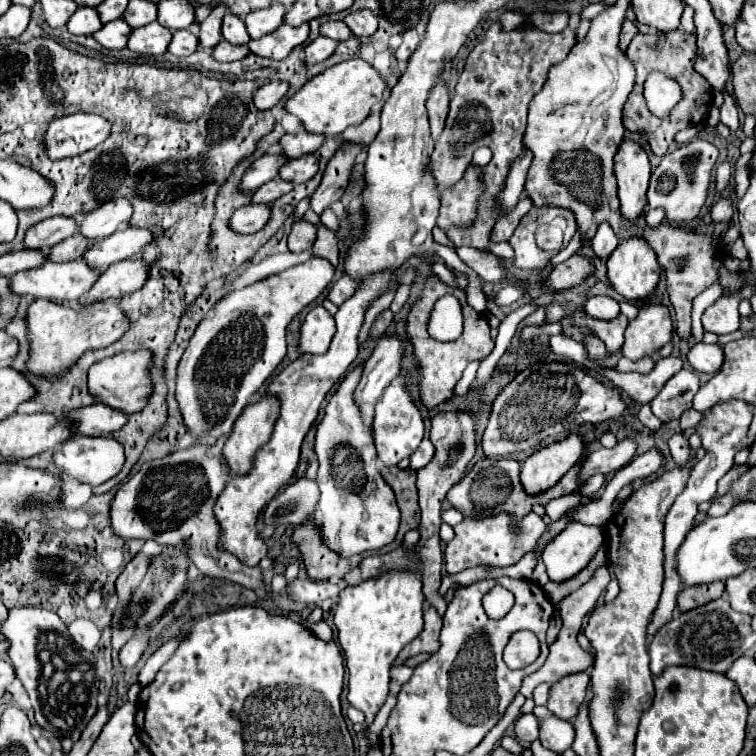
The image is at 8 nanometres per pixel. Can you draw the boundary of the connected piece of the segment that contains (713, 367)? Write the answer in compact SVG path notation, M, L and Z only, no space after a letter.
M697 343L687 353L687 363L699 373L717 373L723 365L723 349L719 345Z

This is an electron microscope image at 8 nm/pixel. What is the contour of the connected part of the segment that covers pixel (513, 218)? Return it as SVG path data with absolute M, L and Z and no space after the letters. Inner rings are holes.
M525 195L520 197L517 205L497 221L491 233L491 240L495 242L508 241L521 219L532 206L533 204L529 197Z

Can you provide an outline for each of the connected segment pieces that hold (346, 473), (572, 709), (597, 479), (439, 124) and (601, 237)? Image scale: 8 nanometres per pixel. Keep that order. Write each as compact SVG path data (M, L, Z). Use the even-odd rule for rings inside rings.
M363 365L349 371L337 393L331 397L325 417L317 425L315 451L319 459L317 485L321 499L317 503L317 529L323 543L339 553L351 557L365 551L389 545L399 529L399 509L391 487L377 469L377 453L371 431L361 423L359 407L353 401L353 389L361 379Z
M571 673L567 677L561 677L549 691L547 709L559 719L571 721L577 715L579 705L585 701L587 685L589 685L587 673Z
M597 474L589 478L583 486L580 487L582 495L591 495L599 491L606 480L606 475Z
M439 81L429 99L427 99L427 111L429 111L429 125L431 125L431 137L437 139L439 133L443 131L445 119L447 119L447 111L449 111L449 93L447 87L443 85L443 81Z
M603 223L599 225L595 237L591 239L591 247L593 247L595 255L599 259L603 259L603 261L613 253L613 249L617 247L617 243L619 243L619 237L615 237L615 231L611 227L603 225Z

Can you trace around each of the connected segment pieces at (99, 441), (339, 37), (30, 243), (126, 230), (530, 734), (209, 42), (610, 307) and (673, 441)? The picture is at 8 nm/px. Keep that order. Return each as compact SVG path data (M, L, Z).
M77 435L77 437L71 437L69 441L65 441L61 445L61 449L53 453L53 459L55 459L55 465L59 465L63 469L65 475L71 475L89 485L101 485L121 471L125 453L123 453L123 445L119 445L119 441L115 441L113 437Z
M327 21L321 25L321 35L331 37L335 41L347 41L351 37L351 29L343 21Z
M49 217L37 225L33 225L25 235L25 247L29 249L45 249L61 243L63 239L75 235L79 231L79 223L71 217Z
M125 225L123 229L115 231L111 237L95 241L89 247L89 251L83 255L83 259L97 269L107 269L117 261L135 257L147 245L147 241L151 241L151 229Z
M533 713L529 715L521 715L515 721L515 739L519 743L527 743L531 745L531 741L535 741L539 737L539 719L535 719Z
M217 5L211 15L201 23L201 33L199 33L199 43L201 47L205 47L207 51L215 49L215 45L219 45L219 41L223 39L221 35L221 21L225 15L225 5Z
M601 295L601 297L589 297L585 303L583 303L583 309L587 313L591 313L595 319L611 319L611 317L617 317L619 315L619 303L609 297L609 295Z
M677 433L669 439L669 449L671 449L671 457L675 461L675 465L687 465L691 461L691 447L689 447L689 439L683 433Z

